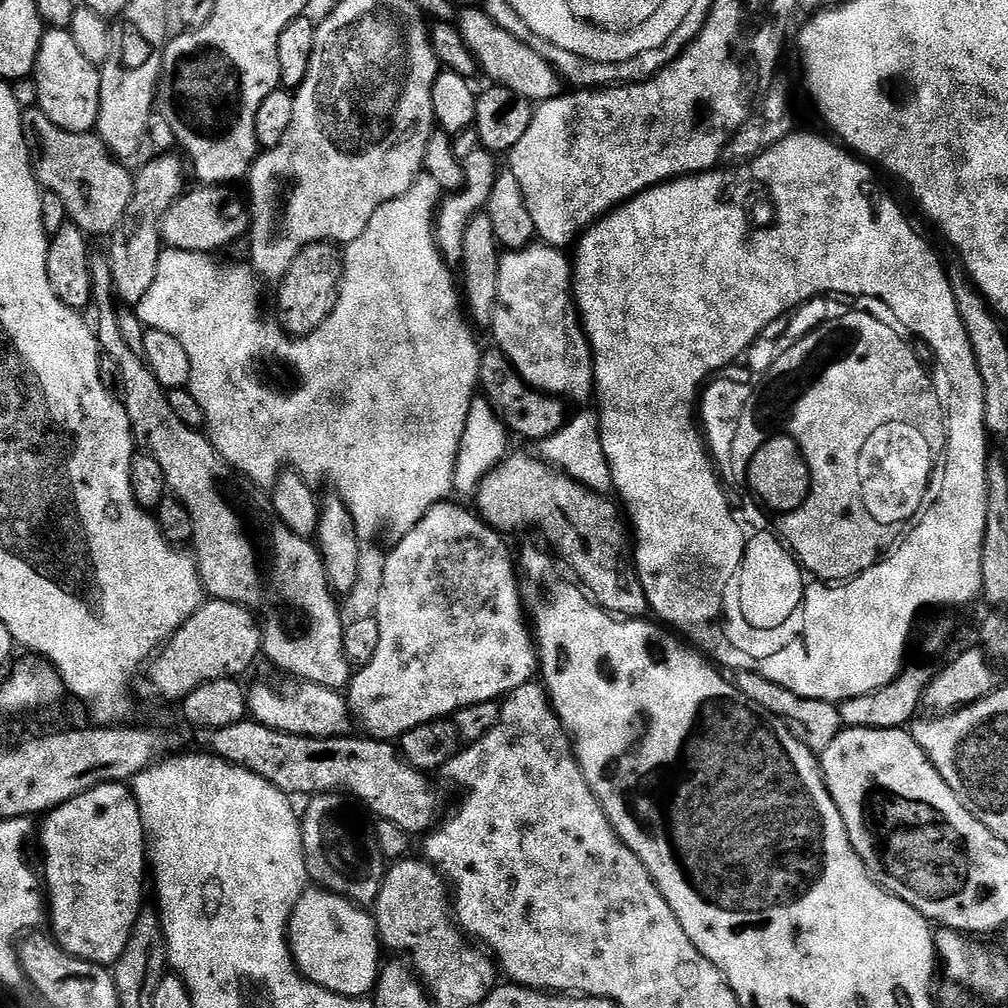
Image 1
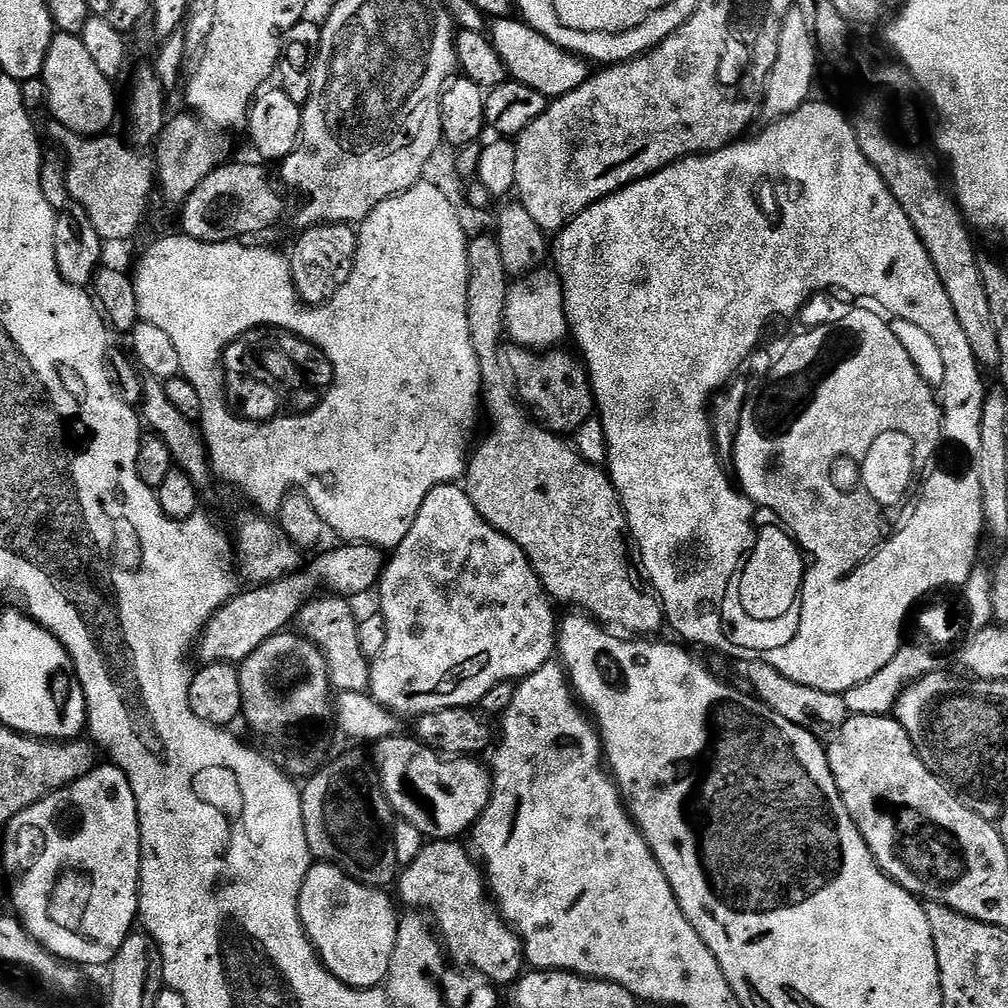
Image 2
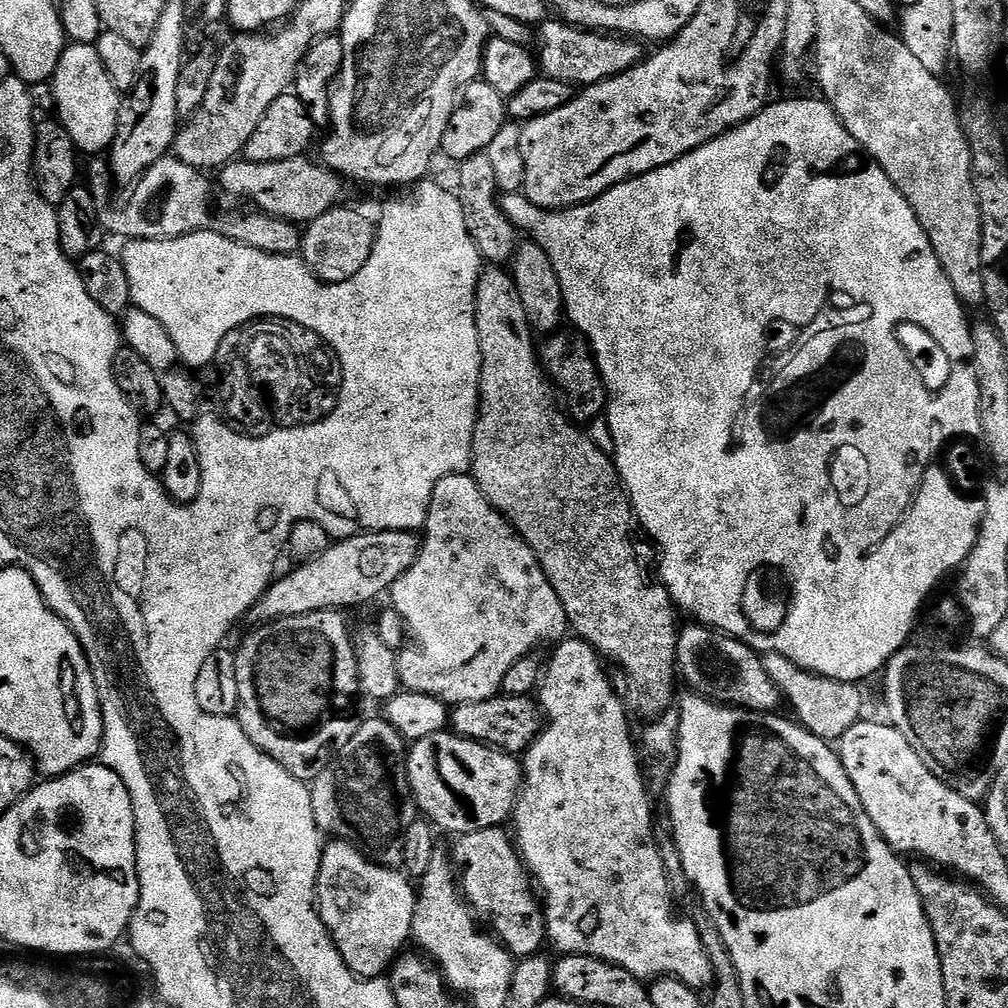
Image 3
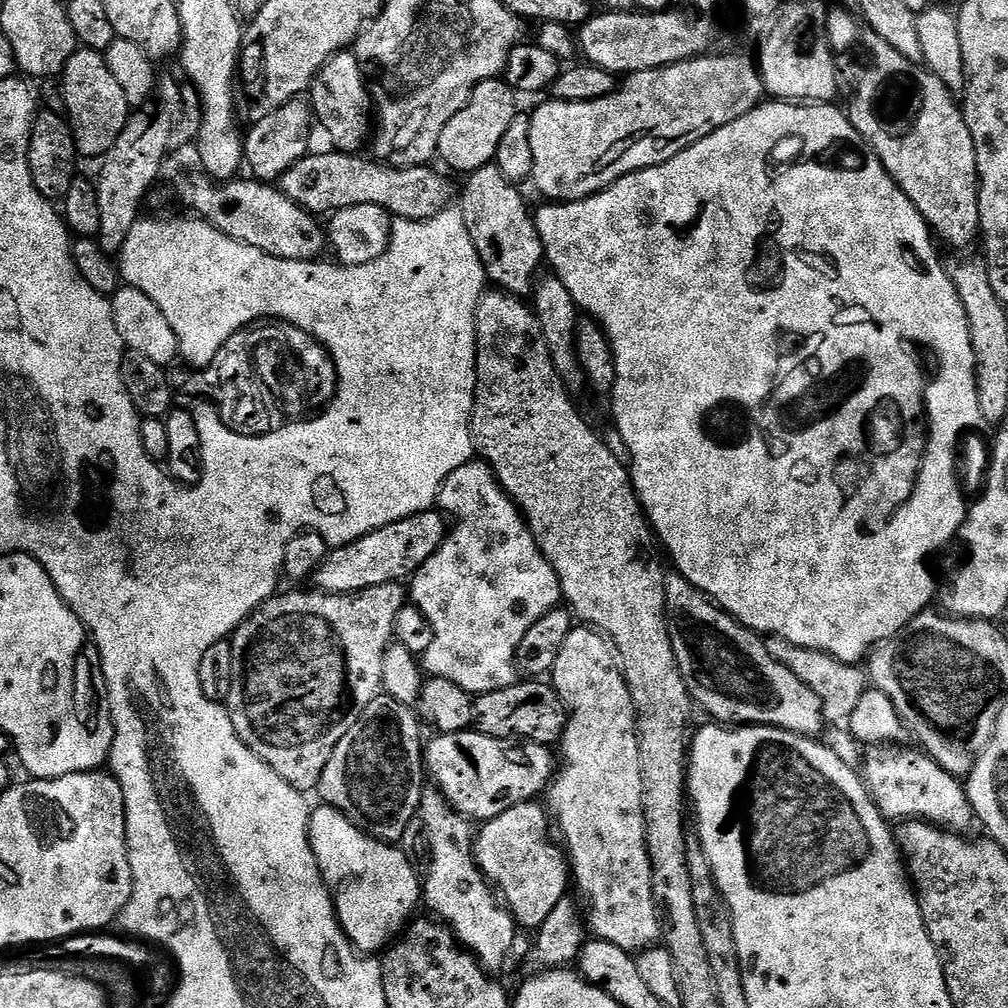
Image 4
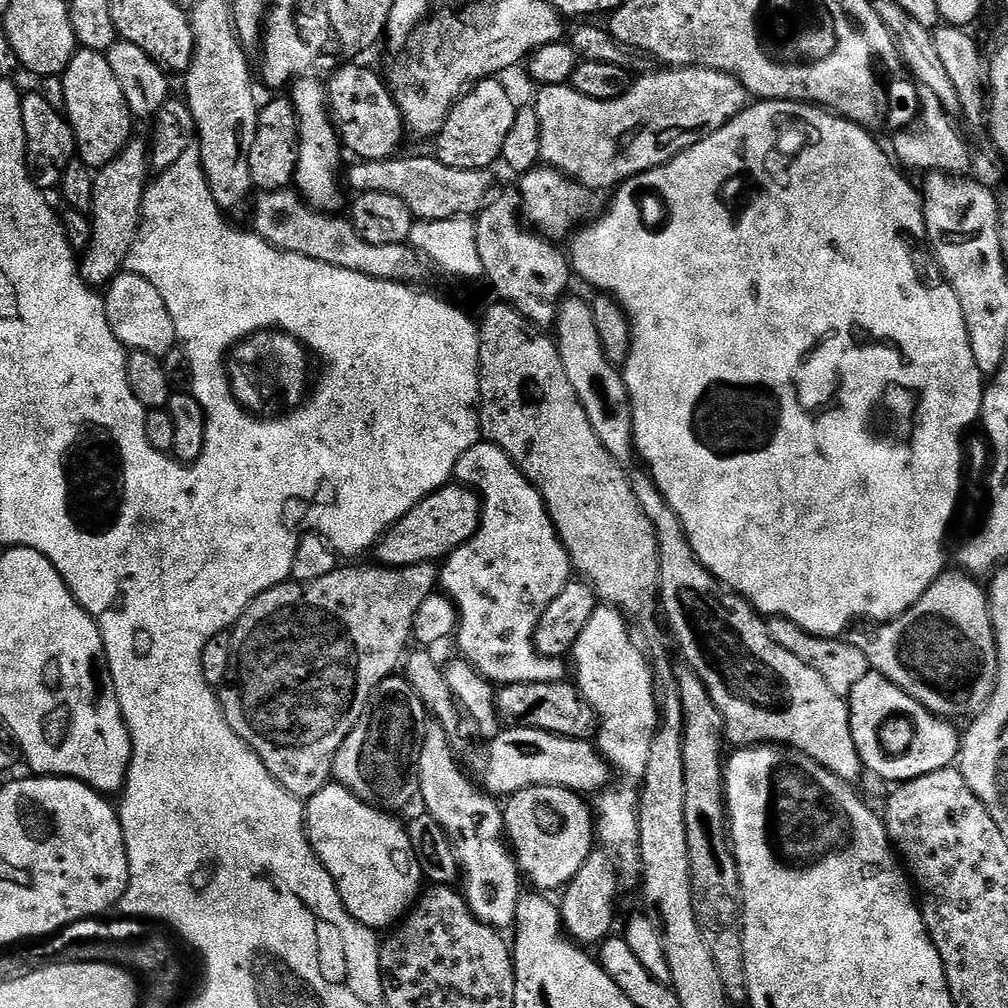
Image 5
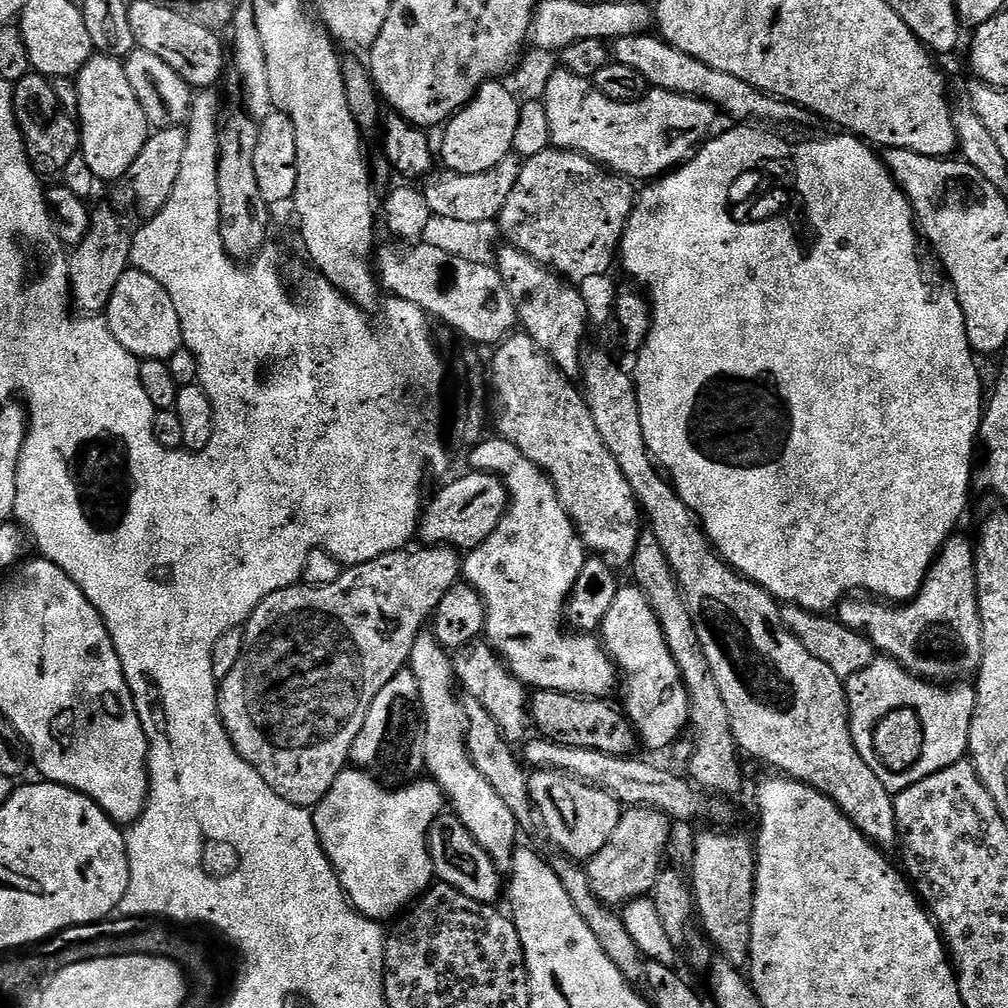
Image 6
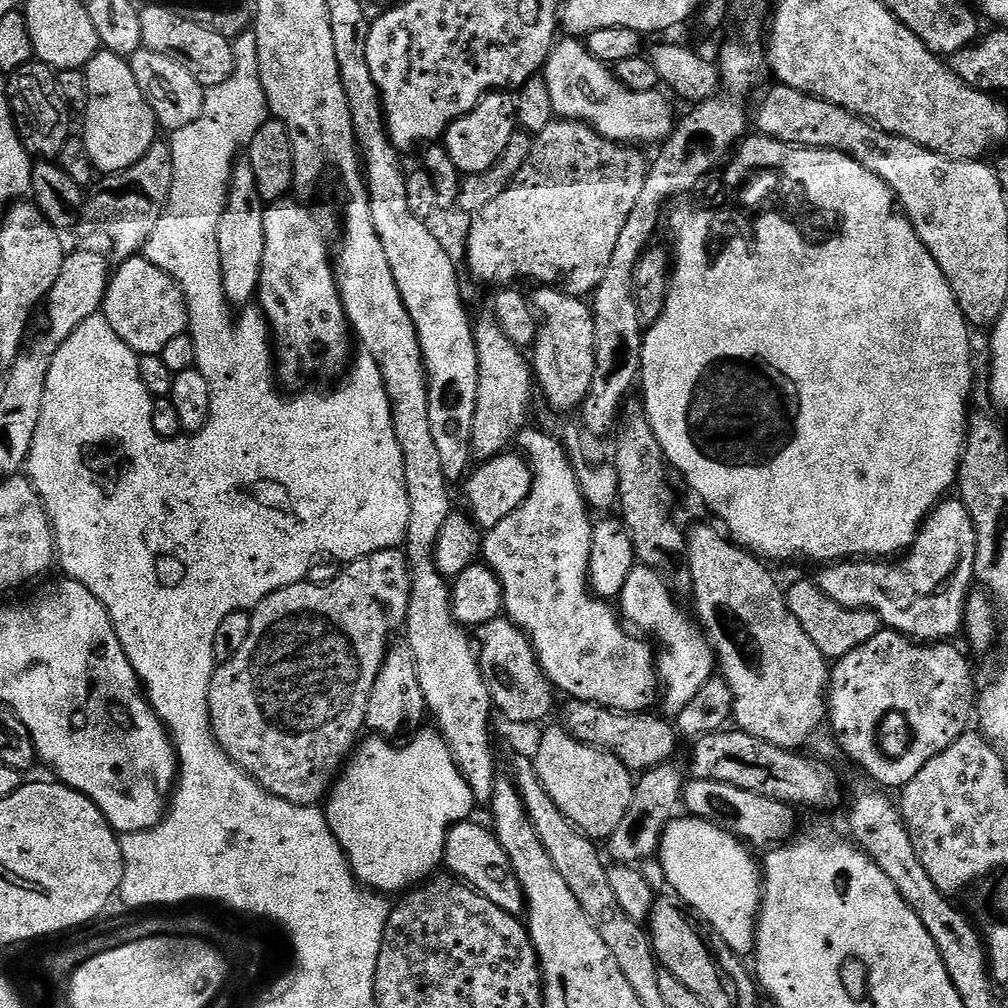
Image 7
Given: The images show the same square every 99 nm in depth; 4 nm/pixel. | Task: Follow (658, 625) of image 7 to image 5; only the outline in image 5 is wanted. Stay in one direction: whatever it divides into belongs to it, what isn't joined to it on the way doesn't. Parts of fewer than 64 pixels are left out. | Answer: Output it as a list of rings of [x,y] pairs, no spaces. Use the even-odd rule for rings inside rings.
[[[597,606],[594,614],[590,614],[590,622],[586,622],[586,630],[578,634],[570,653],[570,664],[572,660],[576,667],[574,683],[581,698],[596,711],[598,717],[598,727],[594,733],[595,746],[619,775],[621,772],[626,779],[640,782],[646,774],[646,762],[650,762],[650,746],[660,723],[660,706],[658,692],[654,687],[654,669],[649,657],[645,653],[643,656],[636,649],[628,627],[630,624],[624,613],[611,606]]]

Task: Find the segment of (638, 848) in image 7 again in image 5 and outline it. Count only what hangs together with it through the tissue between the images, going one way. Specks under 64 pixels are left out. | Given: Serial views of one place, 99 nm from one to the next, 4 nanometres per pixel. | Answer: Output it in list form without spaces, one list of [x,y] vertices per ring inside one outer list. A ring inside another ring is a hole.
[[[594,850],[586,858],[582,870],[578,870],[578,874],[574,874],[574,878],[568,883],[567,888],[563,889],[564,901],[559,901],[558,904],[560,921],[564,923],[565,933],[575,943],[581,946],[589,946],[588,944],[596,946],[613,935],[612,923],[616,920],[616,895],[620,892],[620,880],[616,877],[616,872],[618,873],[618,868],[613,857],[603,850]]]

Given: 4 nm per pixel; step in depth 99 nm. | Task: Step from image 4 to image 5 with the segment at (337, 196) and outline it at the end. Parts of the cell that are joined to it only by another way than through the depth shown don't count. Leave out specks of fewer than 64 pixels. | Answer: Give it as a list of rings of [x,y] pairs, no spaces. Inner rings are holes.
[[[428,154],[428,156],[404,156],[401,155],[399,158],[393,158],[391,160],[360,160],[356,162],[356,165],[352,169],[347,169],[346,172],[346,184],[349,189],[353,188],[353,193],[359,194],[362,192],[381,192],[382,194],[394,194],[394,198],[402,198],[402,202],[406,202],[406,206],[410,209],[413,217],[417,221],[422,220],[455,220],[457,216],[466,216],[469,218],[475,217],[484,208],[484,205],[488,203],[490,197],[493,195],[492,192],[492,172],[487,168],[479,168],[478,170],[458,170],[457,168],[451,168],[436,159],[435,155]]]

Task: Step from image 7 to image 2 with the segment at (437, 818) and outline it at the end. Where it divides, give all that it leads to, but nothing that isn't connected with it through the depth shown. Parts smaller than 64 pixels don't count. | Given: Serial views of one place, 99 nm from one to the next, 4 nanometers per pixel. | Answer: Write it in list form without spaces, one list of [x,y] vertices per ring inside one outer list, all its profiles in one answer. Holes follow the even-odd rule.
[[[323,862],[313,863],[309,868],[304,885],[300,891],[300,921],[304,927],[304,933],[308,936],[309,942],[316,947],[316,955],[326,966],[326,970],[330,970],[330,974],[334,974],[334,978],[338,978],[346,986],[351,988],[379,988],[387,981],[388,971],[390,970],[390,954],[394,954],[394,942],[398,942],[398,926],[400,925],[401,913],[396,912],[398,904],[395,899],[388,897],[389,893],[382,888],[371,888],[362,882],[358,882],[354,878],[350,878],[345,874],[344,869],[339,868],[337,864],[326,864]]]

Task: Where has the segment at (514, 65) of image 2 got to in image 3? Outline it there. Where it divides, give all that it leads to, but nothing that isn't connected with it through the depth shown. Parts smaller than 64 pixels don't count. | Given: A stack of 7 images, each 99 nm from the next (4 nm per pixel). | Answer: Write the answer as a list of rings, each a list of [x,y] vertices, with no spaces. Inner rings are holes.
[[[549,18],[539,25],[538,68],[543,75],[586,89],[614,78],[645,59],[645,45],[639,39],[623,34],[609,34],[603,30],[589,30],[560,18]]]

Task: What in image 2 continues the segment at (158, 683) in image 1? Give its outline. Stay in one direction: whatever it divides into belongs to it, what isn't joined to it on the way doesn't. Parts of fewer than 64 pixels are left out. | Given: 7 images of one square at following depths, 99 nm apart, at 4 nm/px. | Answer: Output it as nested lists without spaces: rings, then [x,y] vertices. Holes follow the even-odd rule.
[[[344,542],[341,548],[332,548],[329,552],[321,551],[312,565],[301,567],[300,571],[284,576],[280,580],[274,580],[267,584],[249,587],[249,592],[237,591],[231,600],[227,600],[223,606],[210,618],[210,622],[200,633],[198,641],[198,656],[204,664],[234,664],[239,665],[262,642],[279,632],[285,631],[288,624],[297,619],[301,608],[313,599],[317,594],[331,594],[345,598],[360,596],[377,587],[380,576],[384,573],[386,556],[381,549],[373,544],[357,544]]]

